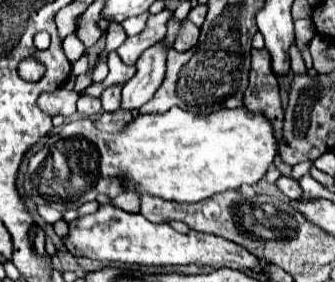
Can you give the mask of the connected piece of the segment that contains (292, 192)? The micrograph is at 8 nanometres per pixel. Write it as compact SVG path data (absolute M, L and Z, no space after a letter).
M280 176L278 182L276 182L276 186L278 186L278 188L280 188L280 190L290 198L290 200L298 200L300 194L302 194L298 182L292 180L292 178L286 178L286 176Z

